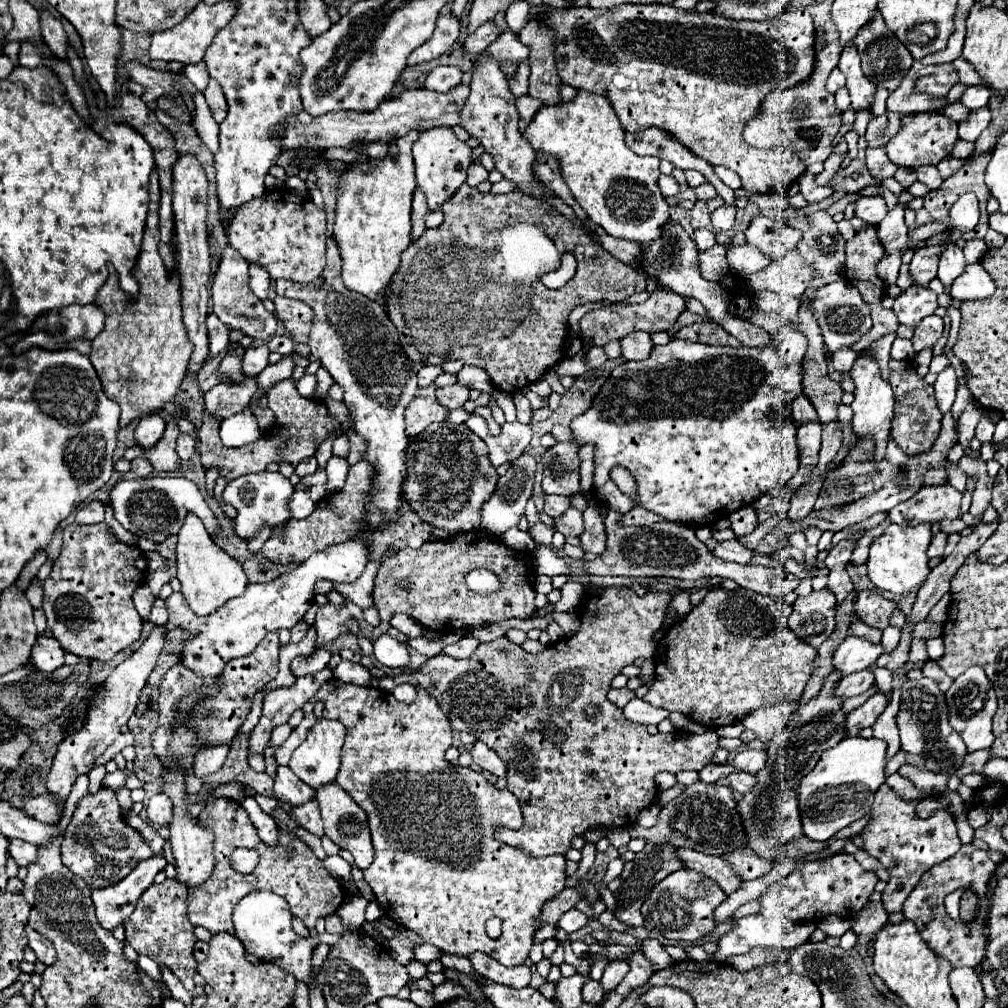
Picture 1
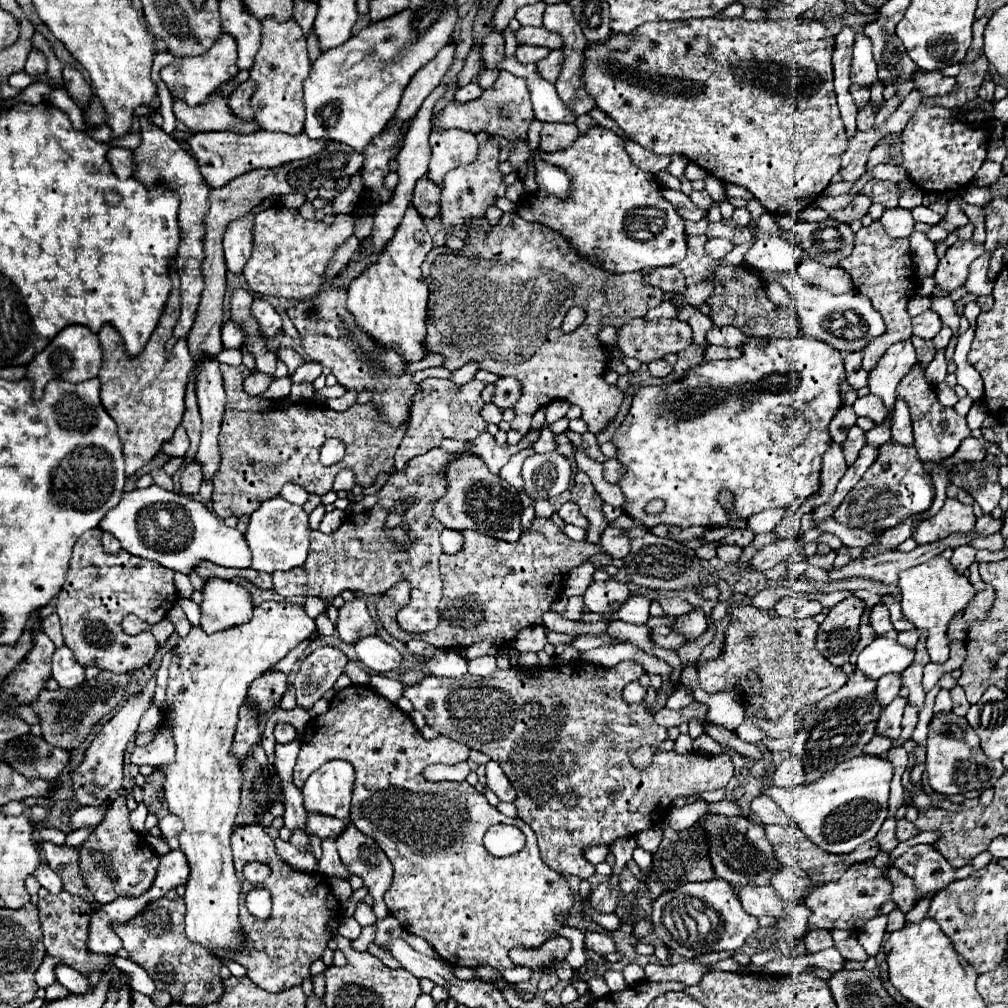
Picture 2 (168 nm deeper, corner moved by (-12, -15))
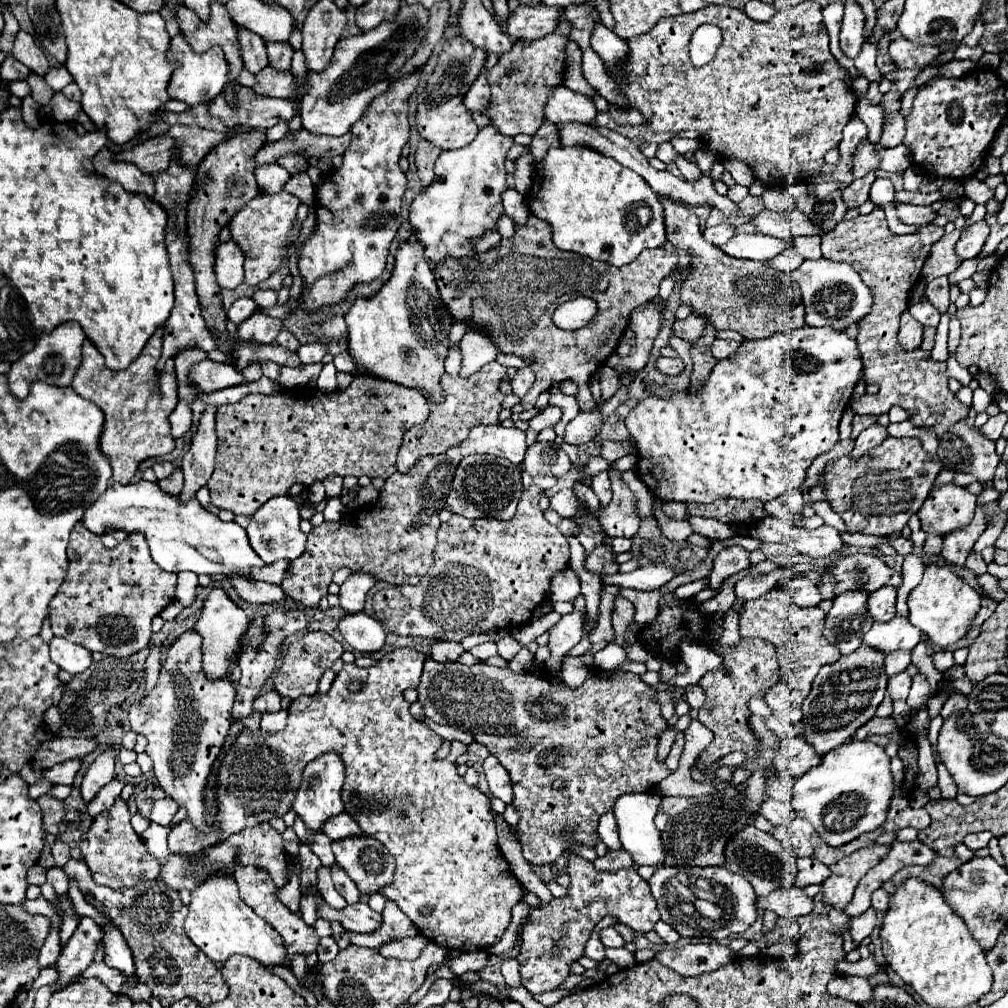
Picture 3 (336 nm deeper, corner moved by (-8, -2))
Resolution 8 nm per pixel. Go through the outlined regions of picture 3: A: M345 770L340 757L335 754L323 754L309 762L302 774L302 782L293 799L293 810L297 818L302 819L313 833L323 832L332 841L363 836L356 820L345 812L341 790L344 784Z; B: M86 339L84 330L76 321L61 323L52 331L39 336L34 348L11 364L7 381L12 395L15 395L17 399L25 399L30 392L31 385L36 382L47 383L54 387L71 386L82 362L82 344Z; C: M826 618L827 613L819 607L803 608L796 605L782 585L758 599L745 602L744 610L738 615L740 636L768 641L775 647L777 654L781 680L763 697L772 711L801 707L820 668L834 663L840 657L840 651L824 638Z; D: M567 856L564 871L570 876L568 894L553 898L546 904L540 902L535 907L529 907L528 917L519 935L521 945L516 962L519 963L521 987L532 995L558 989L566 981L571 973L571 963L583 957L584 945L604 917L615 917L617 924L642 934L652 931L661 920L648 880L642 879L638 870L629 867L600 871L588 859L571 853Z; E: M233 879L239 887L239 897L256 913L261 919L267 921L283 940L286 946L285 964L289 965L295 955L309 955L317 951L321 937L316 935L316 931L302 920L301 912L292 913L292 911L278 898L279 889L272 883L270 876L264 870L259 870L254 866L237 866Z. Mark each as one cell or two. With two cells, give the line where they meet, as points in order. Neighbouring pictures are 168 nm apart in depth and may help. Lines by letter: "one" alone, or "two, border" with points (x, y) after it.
A: two, border (344, 812), (332, 816), (323, 825), (323, 831)
B: one
C: one
D: one
E: one

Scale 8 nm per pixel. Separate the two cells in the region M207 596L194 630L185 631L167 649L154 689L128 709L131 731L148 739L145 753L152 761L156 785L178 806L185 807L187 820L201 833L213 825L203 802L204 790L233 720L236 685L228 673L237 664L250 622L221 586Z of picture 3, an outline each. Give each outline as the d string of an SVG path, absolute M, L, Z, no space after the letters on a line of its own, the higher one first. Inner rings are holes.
M221 586L211 589L208 597L203 601L200 618L193 631L201 635L202 667L204 676L208 680L216 681L229 677L232 667L237 664L237 656L243 649L243 640L249 628L249 618L246 612L237 606L225 589Z
M185 631L167 649L154 689L129 706L131 731L146 737L146 755L152 761L152 773L166 795L185 807L187 820L206 833L213 825L203 802L207 779L221 753L231 727L235 701L235 683L231 679L208 680L202 667L202 640L196 631Z

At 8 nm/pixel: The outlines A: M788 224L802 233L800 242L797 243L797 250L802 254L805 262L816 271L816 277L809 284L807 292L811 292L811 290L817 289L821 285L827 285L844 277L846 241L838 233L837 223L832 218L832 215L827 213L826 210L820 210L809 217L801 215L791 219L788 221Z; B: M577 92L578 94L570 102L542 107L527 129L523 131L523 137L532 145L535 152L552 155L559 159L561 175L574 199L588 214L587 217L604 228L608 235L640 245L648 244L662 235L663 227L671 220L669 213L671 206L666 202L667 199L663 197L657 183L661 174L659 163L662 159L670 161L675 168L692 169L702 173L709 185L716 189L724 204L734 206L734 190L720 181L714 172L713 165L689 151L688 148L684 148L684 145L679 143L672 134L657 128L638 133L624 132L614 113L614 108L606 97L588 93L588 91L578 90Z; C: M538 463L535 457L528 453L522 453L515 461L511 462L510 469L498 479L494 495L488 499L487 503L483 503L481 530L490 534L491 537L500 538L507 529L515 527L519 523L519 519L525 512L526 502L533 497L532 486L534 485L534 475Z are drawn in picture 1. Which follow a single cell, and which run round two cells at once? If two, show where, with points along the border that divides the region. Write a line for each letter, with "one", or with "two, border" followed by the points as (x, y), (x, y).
A: one
B: two, border (625, 132), (623, 140), (631, 150), (641, 155), (656, 156), (660, 160)
C: one

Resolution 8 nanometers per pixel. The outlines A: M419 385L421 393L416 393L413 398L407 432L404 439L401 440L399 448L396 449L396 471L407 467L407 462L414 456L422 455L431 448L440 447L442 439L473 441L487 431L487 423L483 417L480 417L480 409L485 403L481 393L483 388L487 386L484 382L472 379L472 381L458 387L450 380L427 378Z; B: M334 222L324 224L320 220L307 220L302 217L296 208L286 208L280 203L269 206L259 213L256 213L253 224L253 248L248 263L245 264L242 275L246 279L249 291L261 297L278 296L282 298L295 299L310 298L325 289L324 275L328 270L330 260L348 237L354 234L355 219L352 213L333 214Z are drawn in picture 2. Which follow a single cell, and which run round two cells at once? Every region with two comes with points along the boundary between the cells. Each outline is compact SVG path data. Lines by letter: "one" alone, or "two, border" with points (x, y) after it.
A: one
B: one

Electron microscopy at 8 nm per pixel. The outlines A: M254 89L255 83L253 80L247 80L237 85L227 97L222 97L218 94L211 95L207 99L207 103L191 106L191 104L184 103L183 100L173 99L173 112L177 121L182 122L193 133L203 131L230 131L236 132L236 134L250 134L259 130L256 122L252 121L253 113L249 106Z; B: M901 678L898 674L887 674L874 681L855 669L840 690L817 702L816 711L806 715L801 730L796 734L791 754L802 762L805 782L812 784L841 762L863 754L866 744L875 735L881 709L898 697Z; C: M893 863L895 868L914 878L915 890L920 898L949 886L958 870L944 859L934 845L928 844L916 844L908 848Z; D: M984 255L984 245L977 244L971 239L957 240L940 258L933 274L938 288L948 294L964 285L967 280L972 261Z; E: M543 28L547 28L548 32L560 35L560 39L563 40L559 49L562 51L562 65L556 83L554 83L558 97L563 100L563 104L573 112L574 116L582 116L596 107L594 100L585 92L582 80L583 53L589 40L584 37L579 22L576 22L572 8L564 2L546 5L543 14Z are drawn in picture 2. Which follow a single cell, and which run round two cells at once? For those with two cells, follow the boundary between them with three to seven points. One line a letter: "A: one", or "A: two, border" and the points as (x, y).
A: two, border (227, 97), (226, 103), (231, 112), (243, 121), (251, 121)
B: two, border (877, 681), (875, 683), (874, 696), (881, 708)
C: one
D: one
E: one

